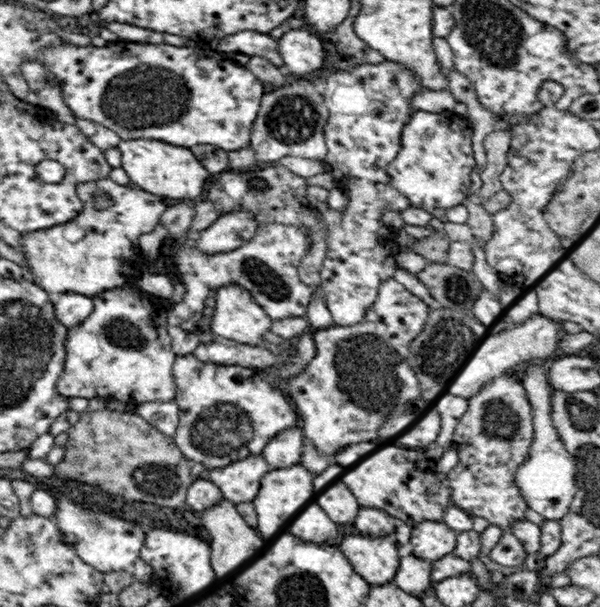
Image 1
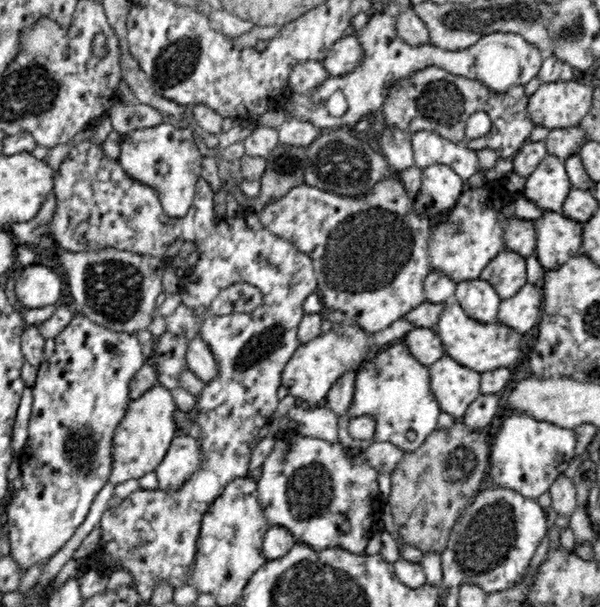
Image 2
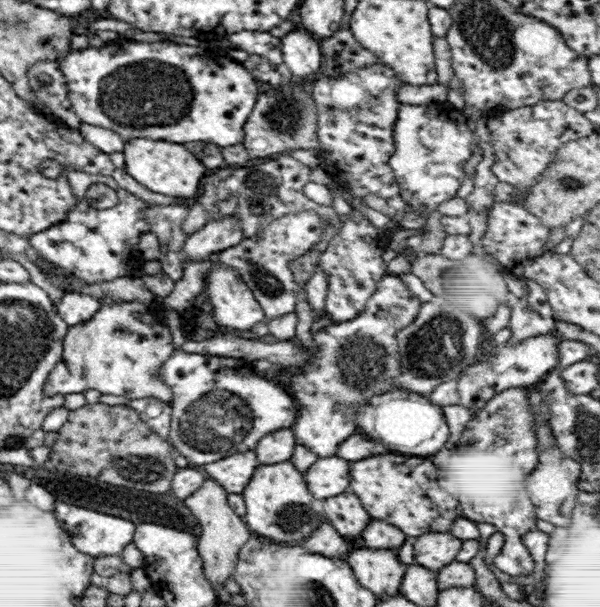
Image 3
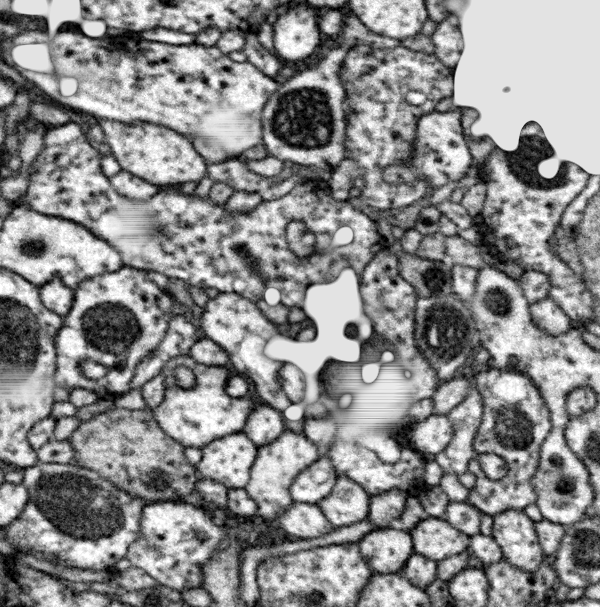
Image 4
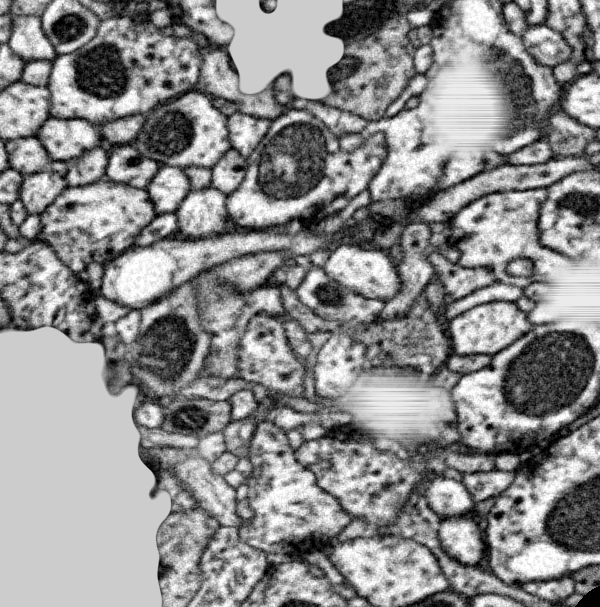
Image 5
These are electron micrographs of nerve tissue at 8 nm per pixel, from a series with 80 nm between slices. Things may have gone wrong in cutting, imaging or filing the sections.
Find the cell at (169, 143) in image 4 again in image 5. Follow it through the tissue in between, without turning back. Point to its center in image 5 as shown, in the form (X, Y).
(490, 327)

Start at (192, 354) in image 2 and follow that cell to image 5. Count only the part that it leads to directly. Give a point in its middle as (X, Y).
(415, 270)

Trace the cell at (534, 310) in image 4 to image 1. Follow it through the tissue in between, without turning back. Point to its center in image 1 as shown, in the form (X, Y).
(505, 354)

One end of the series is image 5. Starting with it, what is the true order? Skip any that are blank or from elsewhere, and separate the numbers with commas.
5, 3, 1, 2, 4

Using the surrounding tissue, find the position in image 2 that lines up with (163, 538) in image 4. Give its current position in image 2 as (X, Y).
(523, 459)

